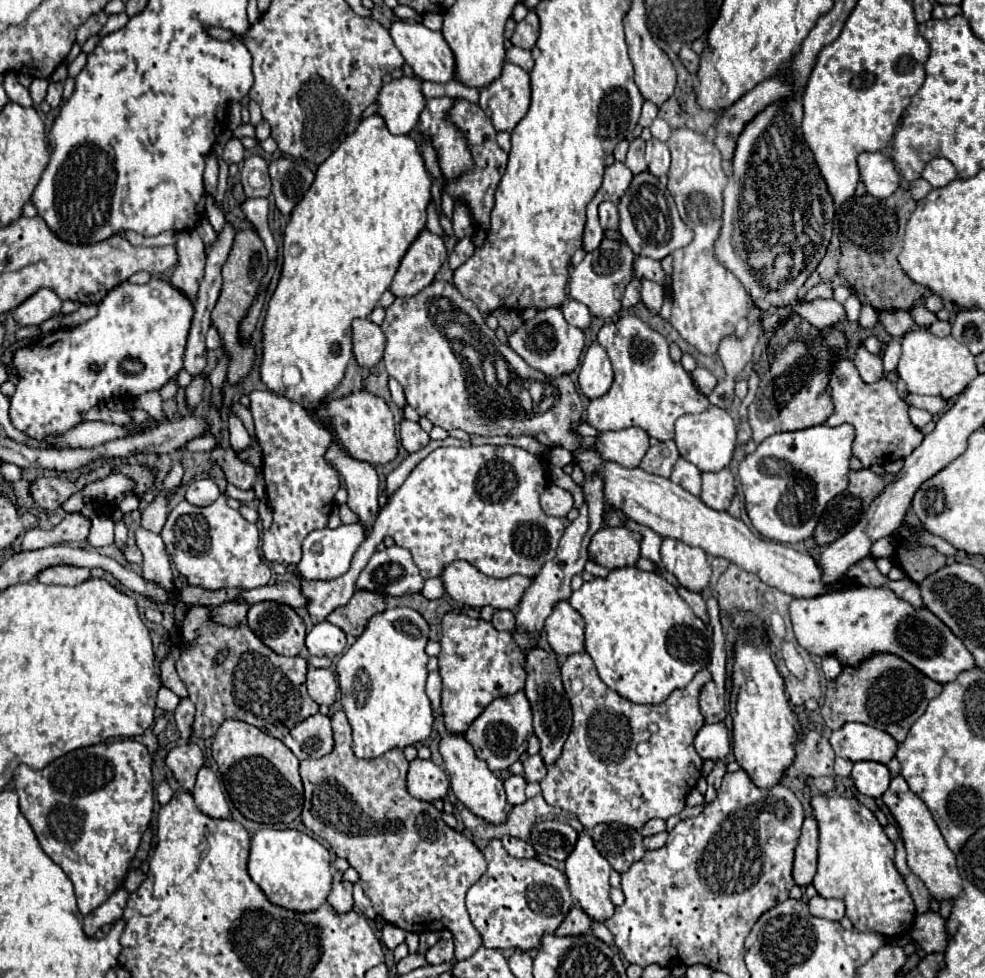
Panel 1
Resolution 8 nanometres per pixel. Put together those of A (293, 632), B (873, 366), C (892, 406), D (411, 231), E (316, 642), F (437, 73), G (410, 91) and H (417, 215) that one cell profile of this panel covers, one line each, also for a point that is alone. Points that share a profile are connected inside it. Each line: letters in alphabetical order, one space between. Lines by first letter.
A
B
C
D H
E
F
G

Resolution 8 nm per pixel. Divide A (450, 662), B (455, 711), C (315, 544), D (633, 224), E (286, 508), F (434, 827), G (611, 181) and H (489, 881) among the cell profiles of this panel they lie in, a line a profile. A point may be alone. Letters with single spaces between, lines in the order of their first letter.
A B
C
D
E
F
G
H

